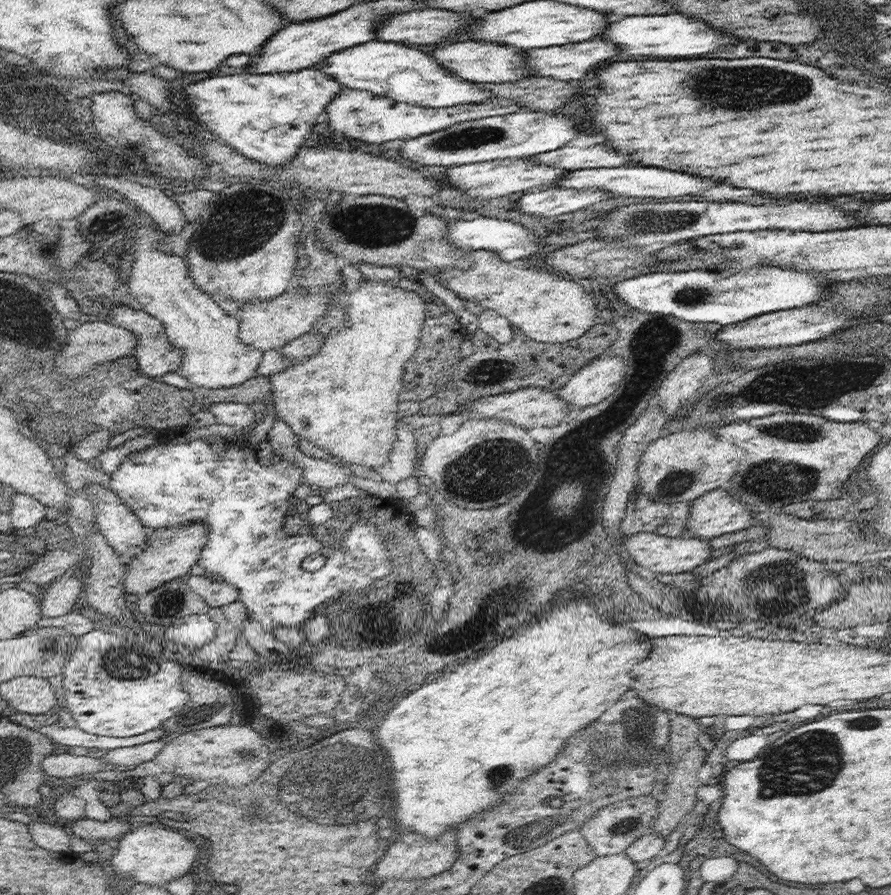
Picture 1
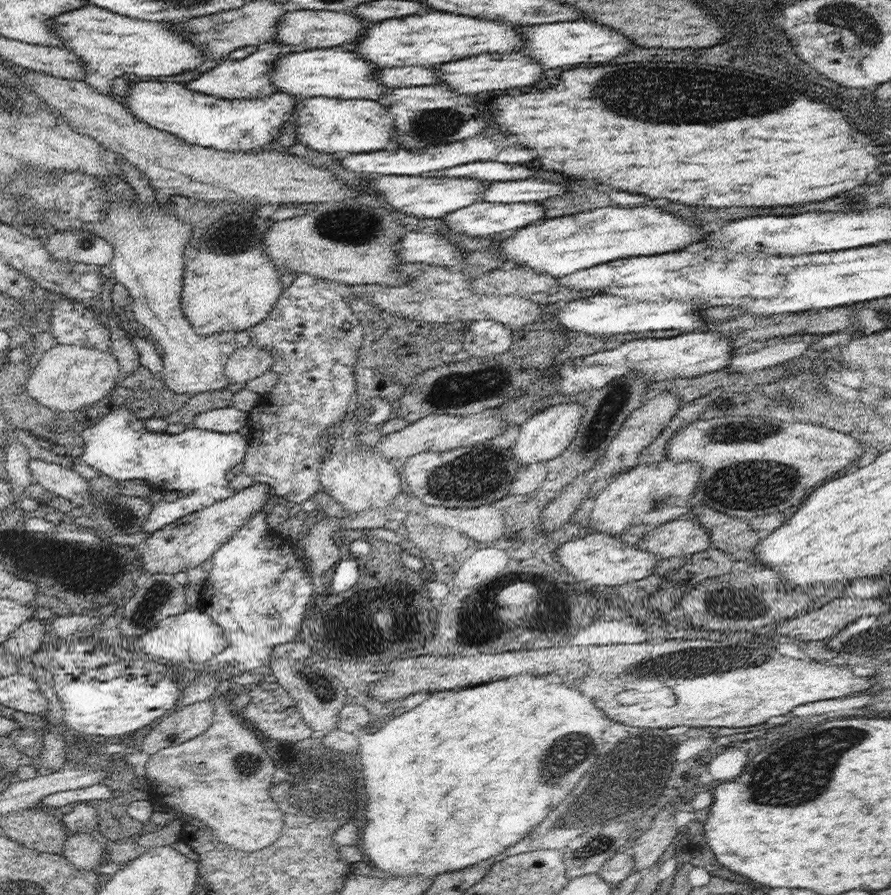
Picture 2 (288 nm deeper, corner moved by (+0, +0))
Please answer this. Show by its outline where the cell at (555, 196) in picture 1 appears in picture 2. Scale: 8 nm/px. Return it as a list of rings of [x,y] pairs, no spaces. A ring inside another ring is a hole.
[[[473,202],[449,216],[443,218],[451,232],[461,232],[469,236],[481,236],[481,238],[491,238],[491,236],[507,236],[513,234],[525,226],[539,224],[545,220],[545,202],[523,202],[523,204],[495,204],[495,202]]]

